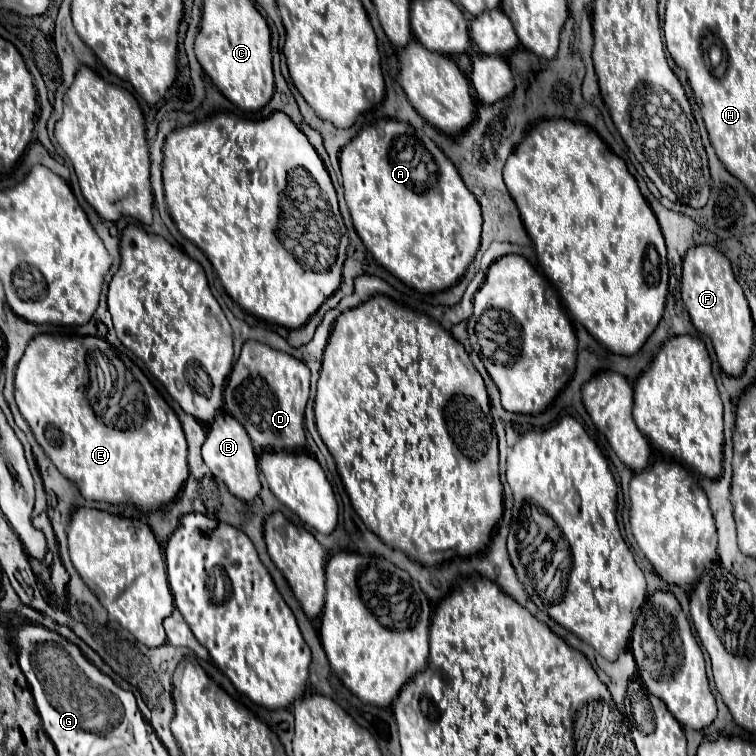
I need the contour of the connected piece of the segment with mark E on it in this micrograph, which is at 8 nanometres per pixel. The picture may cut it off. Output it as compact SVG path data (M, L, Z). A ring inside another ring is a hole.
M38 335L30 341L26 355L20 359L16 367L16 405L22 413L22 417L28 421L36 441L42 445L50 461L56 465L56 469L78 485L82 495L92 501L106 501L114 505L122 503L134 503L138 507L146 509L158 509L170 503L178 491L182 489L182 483L188 477L188 463L186 463L186 437L182 435L182 425L178 423L176 413L168 407L168 403L162 399L162 395L148 383L142 381L142 389L148 397L148 413L146 421L140 427L132 429L116 429L108 427L104 421L100 421L90 407L86 399L86 383L88 383L88 367L84 357L84 347L78 337L58 337L58 335ZM46 425L56 425L62 431L62 445L50 445L44 431Z

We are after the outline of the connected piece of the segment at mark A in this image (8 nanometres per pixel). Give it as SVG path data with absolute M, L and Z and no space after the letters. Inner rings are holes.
M382 119L376 125L362 127L340 151L340 167L354 229L372 257L386 271L420 293L436 293L460 281L480 247L482 215L478 201L462 183L458 169L434 141L424 143L410 123Z

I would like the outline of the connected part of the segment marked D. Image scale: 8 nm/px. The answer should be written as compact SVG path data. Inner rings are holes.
M246 341L224 387L224 409L242 423L252 443L294 451L306 443L304 409L310 399L310 369L292 355L258 341Z

